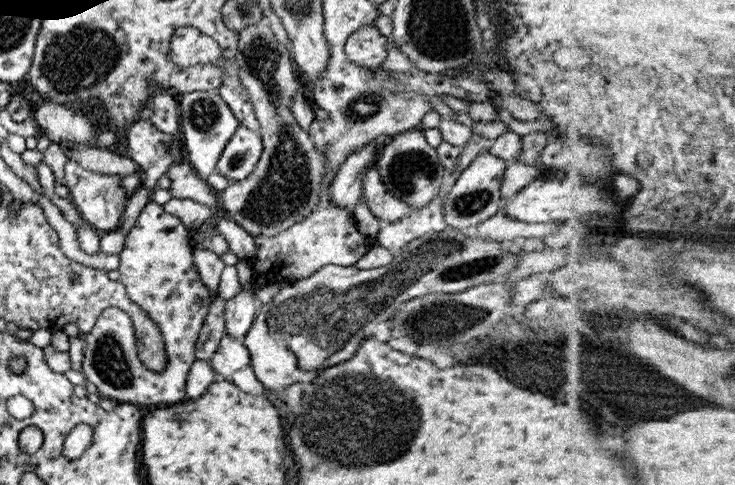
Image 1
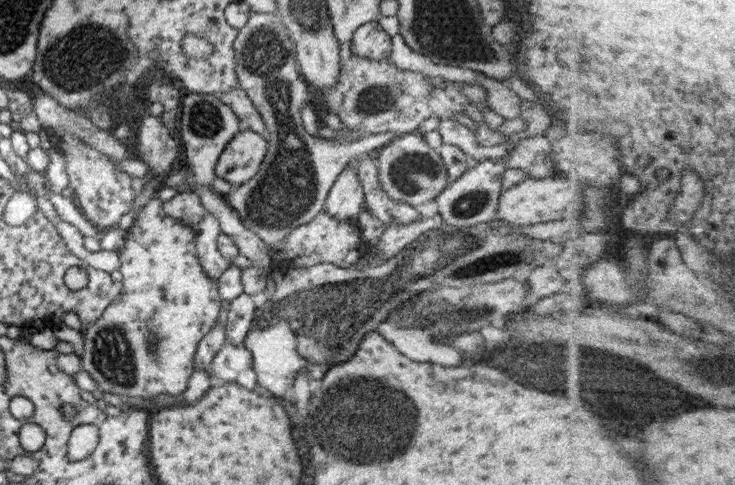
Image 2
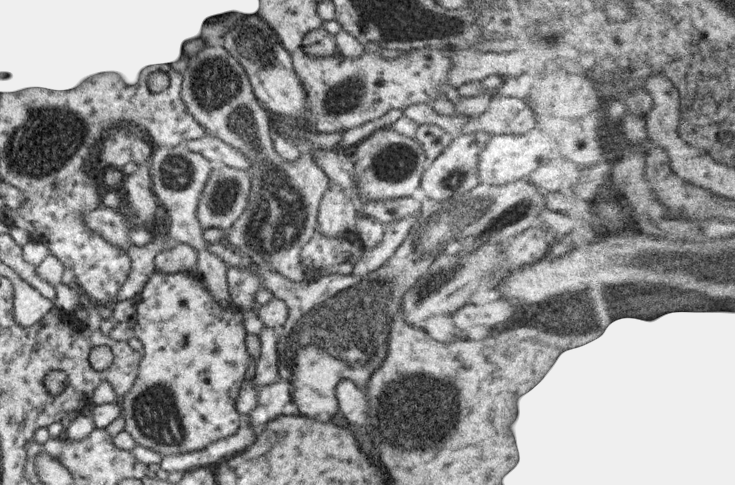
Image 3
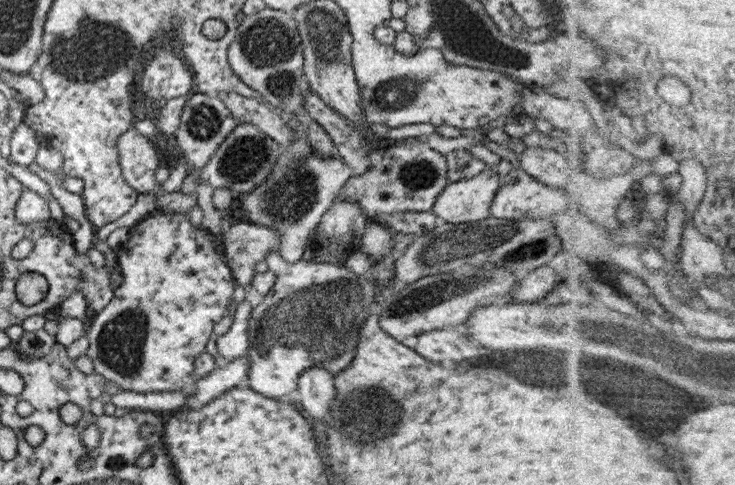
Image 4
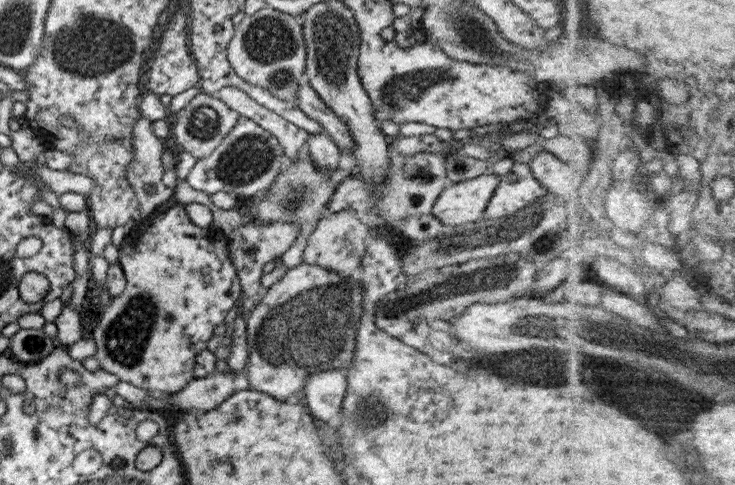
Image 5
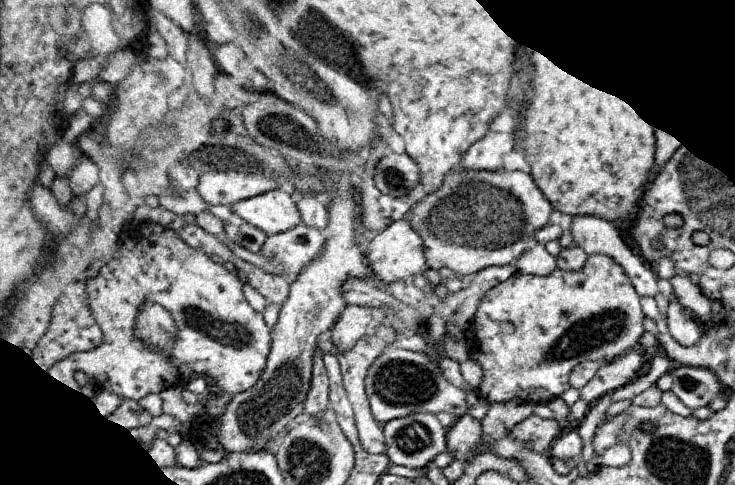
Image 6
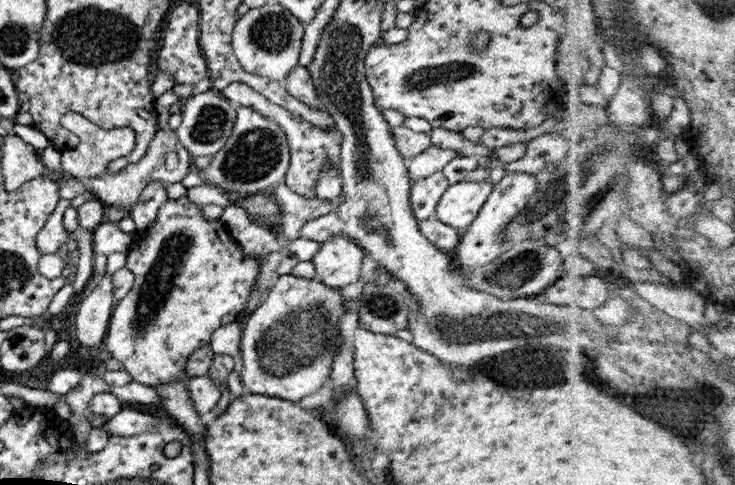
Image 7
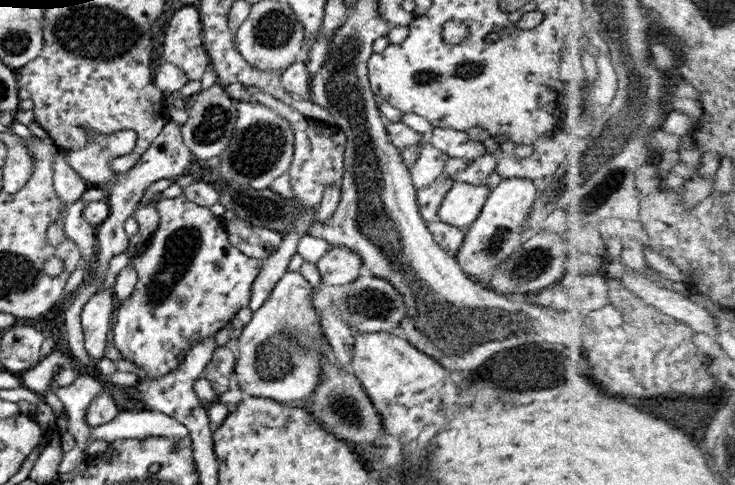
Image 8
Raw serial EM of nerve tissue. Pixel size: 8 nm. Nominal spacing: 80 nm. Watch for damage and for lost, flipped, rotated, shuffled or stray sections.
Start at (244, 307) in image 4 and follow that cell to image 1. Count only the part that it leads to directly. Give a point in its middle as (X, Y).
(239, 312)

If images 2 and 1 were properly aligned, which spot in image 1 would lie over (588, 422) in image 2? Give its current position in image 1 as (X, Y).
(588, 422)

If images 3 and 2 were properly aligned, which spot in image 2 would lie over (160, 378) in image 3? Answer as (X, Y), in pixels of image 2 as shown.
(130, 314)

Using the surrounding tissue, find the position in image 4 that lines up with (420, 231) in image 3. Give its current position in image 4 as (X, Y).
(421, 246)

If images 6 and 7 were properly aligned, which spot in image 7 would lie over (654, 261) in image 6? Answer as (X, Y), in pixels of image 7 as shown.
(138, 415)

